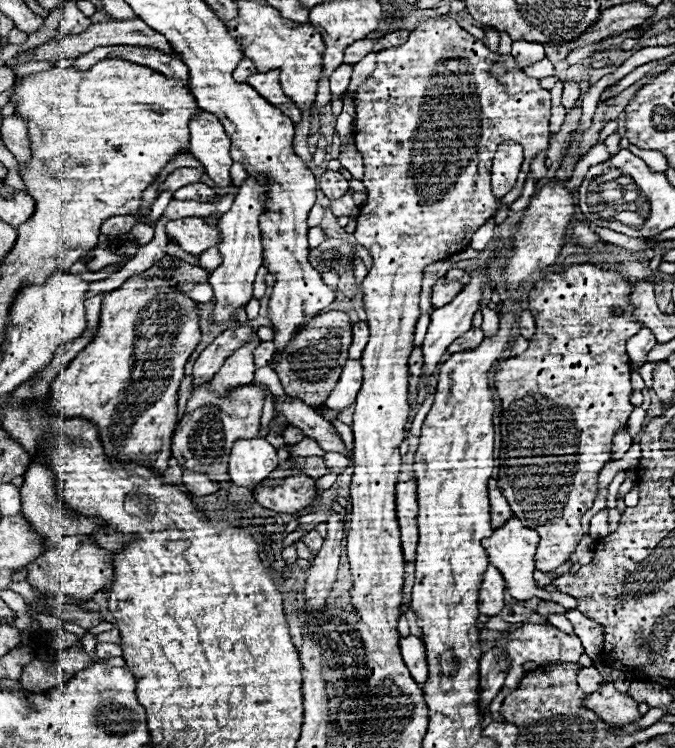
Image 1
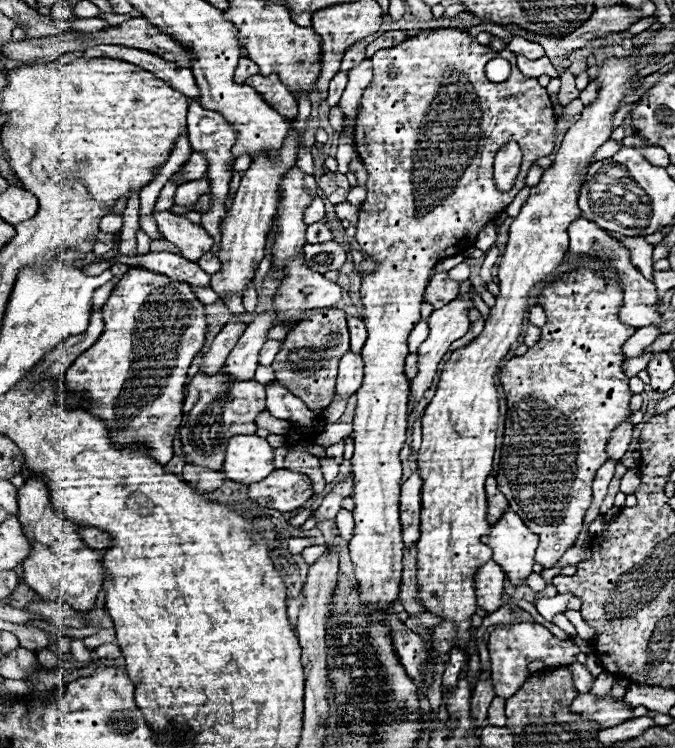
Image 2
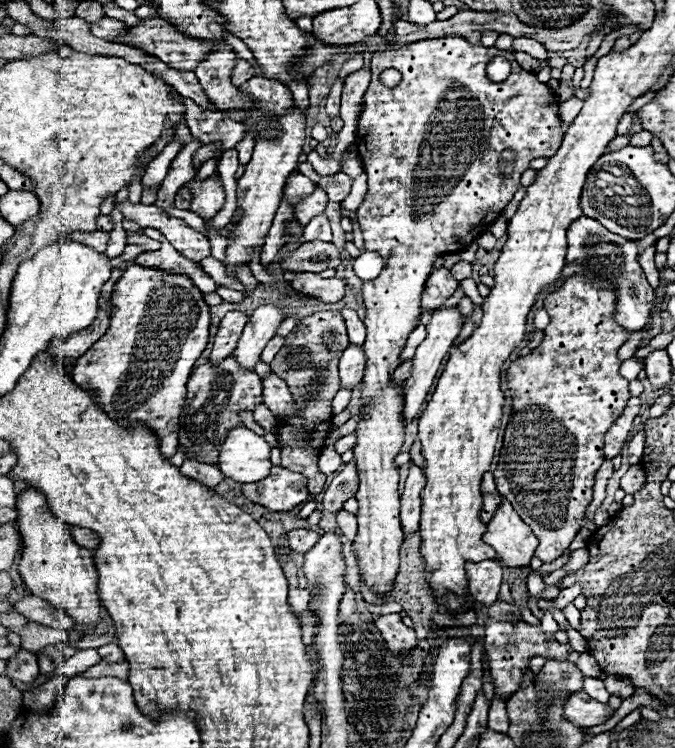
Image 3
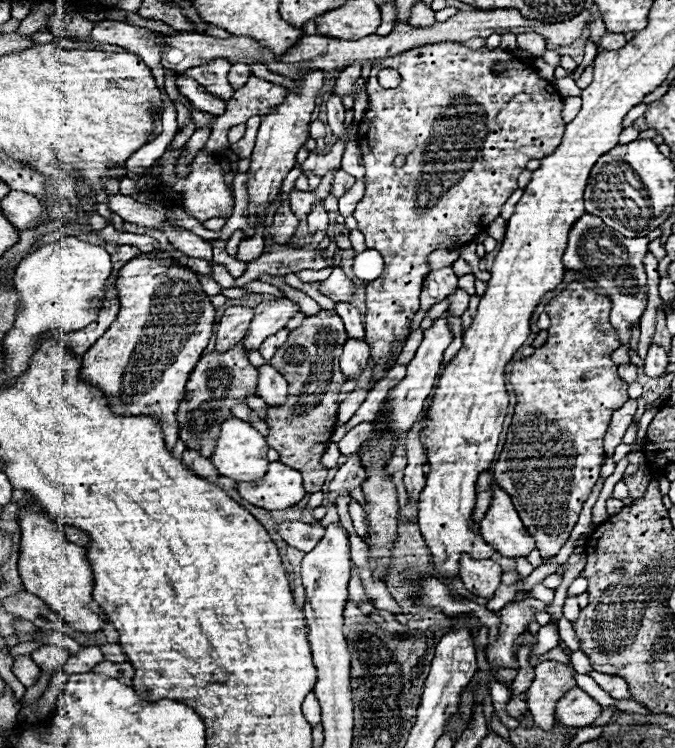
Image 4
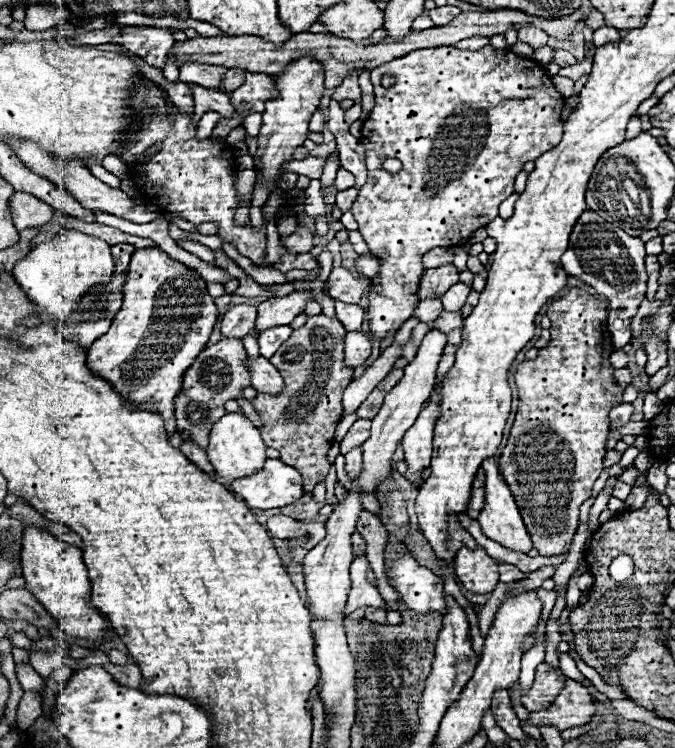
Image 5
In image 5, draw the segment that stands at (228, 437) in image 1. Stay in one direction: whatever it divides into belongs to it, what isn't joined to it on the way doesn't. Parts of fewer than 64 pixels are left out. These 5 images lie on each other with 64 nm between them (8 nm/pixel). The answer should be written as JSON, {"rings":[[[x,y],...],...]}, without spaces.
{"rings":[[[222,338],[220,342],[206,346],[194,364],[184,372],[182,388],[174,398],[176,406],[176,426],[182,438],[194,438],[204,450],[208,446],[206,438],[210,434],[210,426],[226,414],[226,400],[234,400],[242,396],[242,388],[250,384],[250,374],[246,370],[246,350],[238,338]]]}

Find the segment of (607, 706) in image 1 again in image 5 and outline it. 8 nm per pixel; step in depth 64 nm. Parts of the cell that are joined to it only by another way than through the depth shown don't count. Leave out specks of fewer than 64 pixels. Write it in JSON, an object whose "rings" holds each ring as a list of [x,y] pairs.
{"rings":[[[568,678],[562,692],[556,696],[550,708],[540,710],[540,712],[530,712],[528,722],[536,728],[550,724],[556,730],[564,732],[568,728],[588,724],[594,712],[596,712],[596,706],[588,690],[580,682]]]}

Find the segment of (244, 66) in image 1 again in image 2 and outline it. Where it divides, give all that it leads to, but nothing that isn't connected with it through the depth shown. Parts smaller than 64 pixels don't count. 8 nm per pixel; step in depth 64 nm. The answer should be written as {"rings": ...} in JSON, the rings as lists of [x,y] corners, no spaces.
{"rings":[[[240,58],[238,68],[236,68],[236,72],[234,72],[234,82],[236,82],[236,84],[242,84],[246,78],[250,78],[250,76],[254,76],[254,74],[258,74],[258,66],[256,66],[250,58]]]}

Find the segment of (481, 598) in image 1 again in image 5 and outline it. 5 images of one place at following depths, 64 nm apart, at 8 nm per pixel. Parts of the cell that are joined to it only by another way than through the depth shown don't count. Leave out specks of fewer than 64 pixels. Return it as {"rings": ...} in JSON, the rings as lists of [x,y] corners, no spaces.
{"rings":[[[460,548],[454,560],[456,576],[470,592],[486,594],[498,584],[498,564],[486,554],[484,548]]]}

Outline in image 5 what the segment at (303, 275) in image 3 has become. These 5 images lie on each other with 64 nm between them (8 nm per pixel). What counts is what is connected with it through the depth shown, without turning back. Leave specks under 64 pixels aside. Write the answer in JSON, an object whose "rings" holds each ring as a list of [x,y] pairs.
{"rings":[[[333,268],[327,280],[327,290],[334,300],[356,304],[366,294],[370,286],[370,278],[360,274],[350,274],[346,268]]]}

